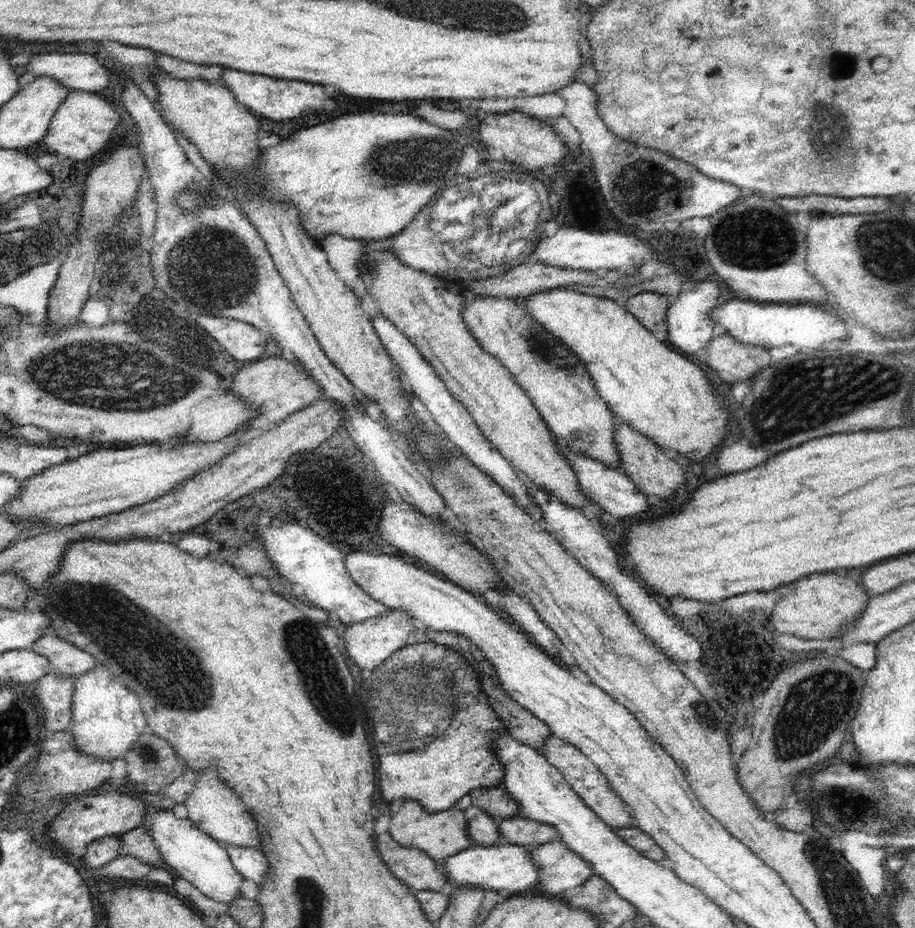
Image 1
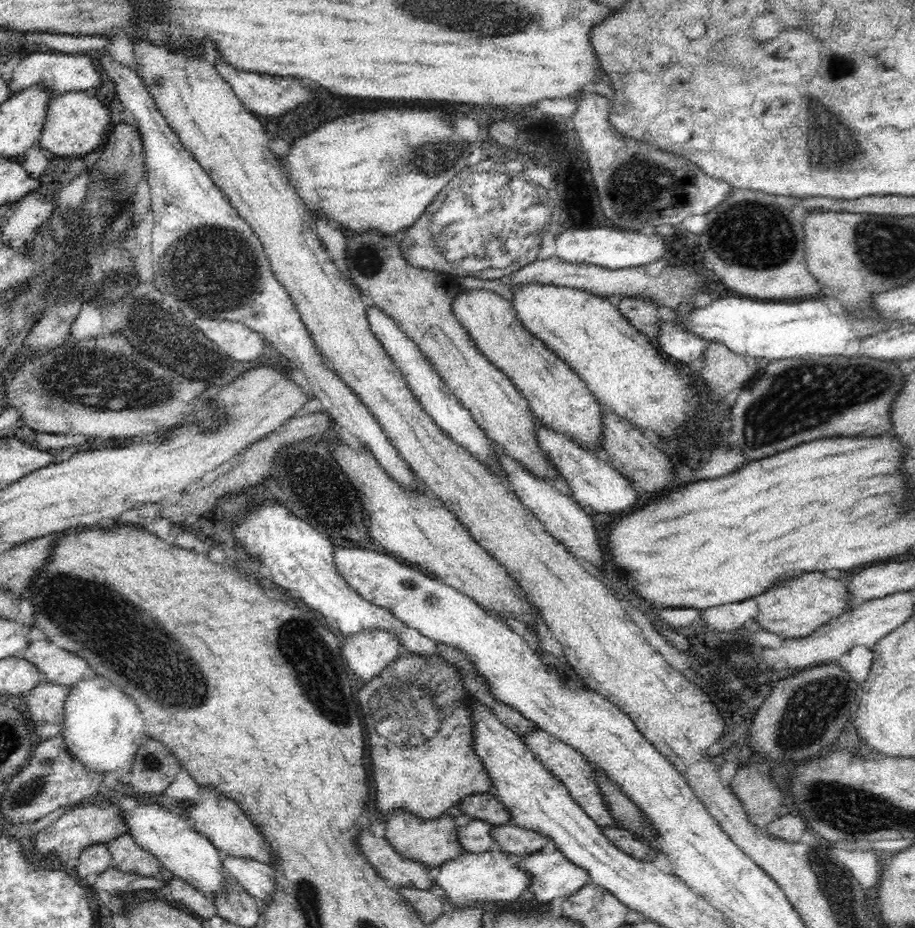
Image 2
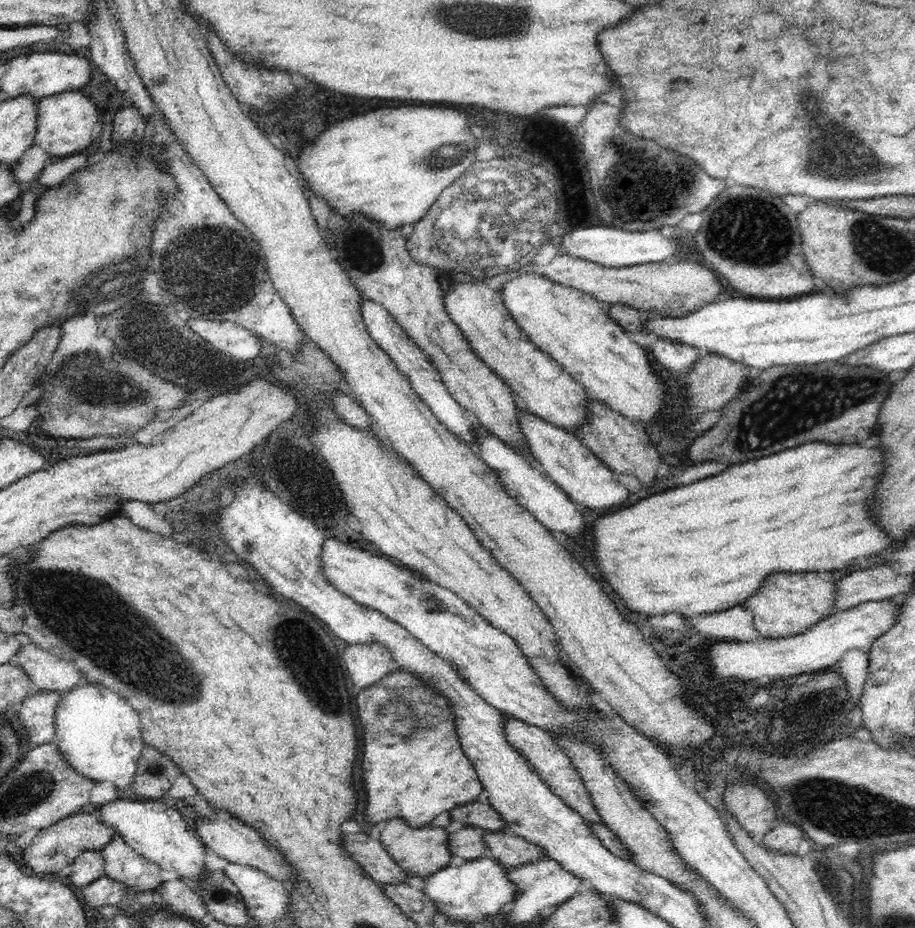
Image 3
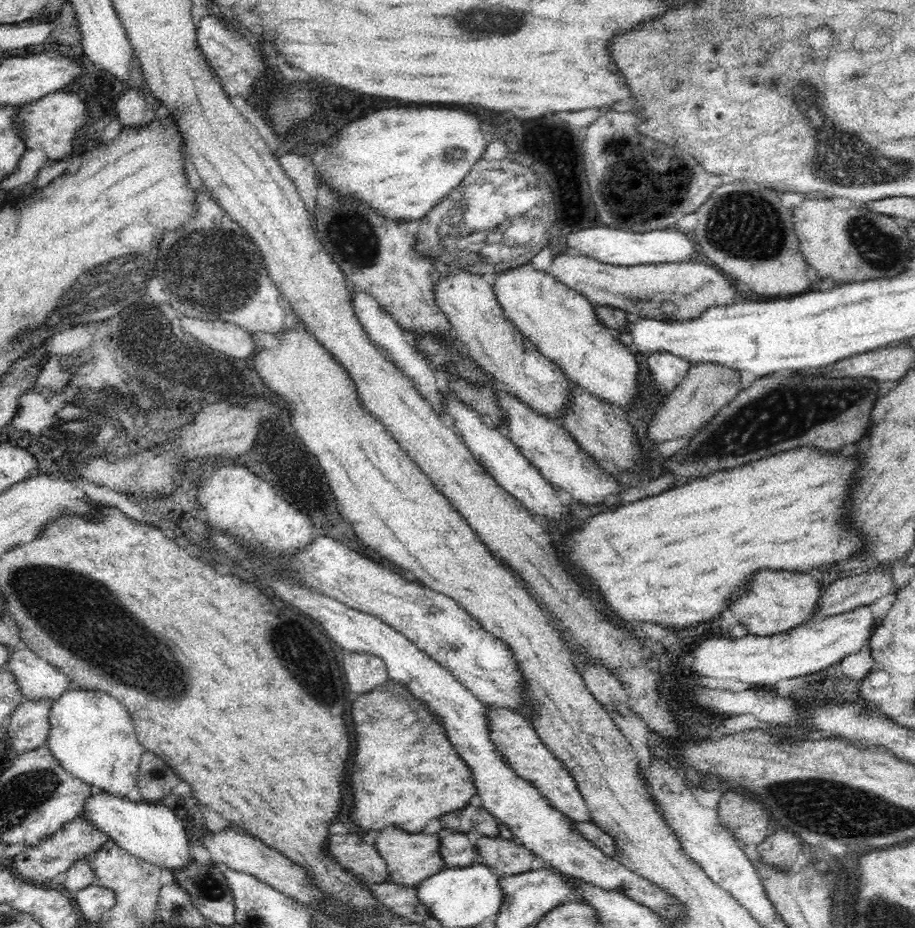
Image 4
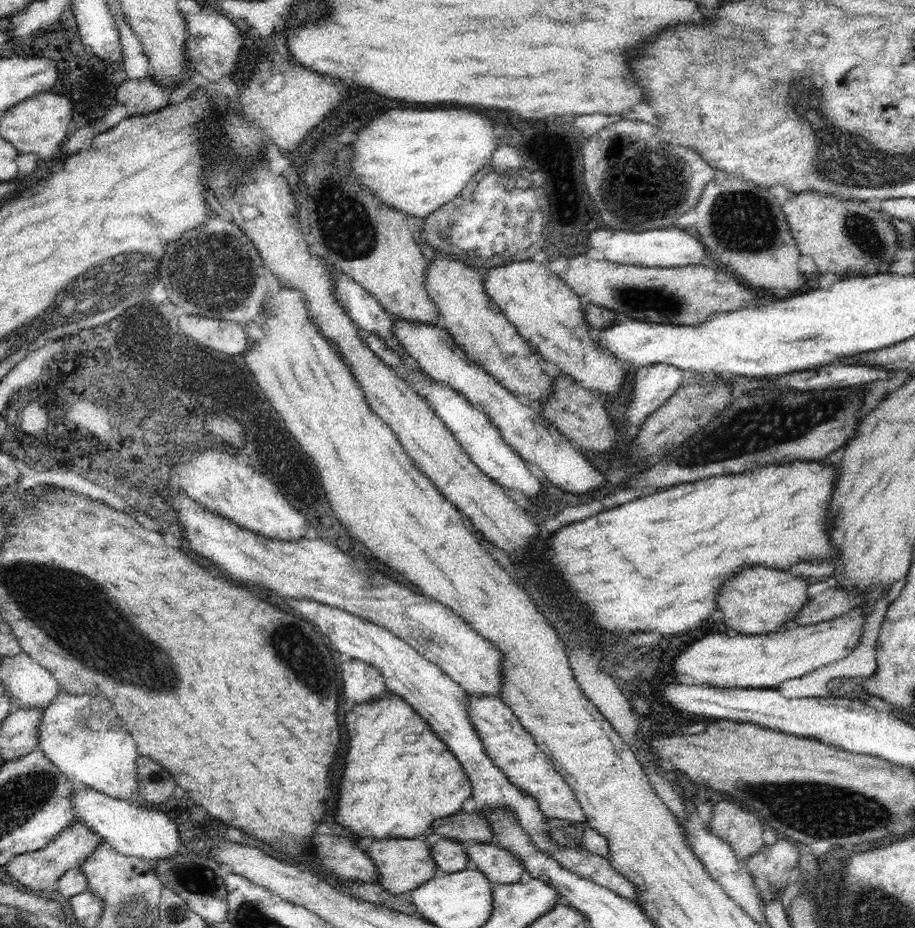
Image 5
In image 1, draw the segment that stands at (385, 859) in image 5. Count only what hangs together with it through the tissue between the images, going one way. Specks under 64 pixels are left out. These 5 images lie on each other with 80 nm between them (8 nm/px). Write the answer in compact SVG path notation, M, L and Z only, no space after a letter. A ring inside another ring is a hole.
M408 800L400 806L400 810L392 817L388 834L404 848L419 848L426 852L432 860L442 862L446 857L470 848L471 840L467 835L467 824L464 811L450 807L442 812L428 812L418 800Z

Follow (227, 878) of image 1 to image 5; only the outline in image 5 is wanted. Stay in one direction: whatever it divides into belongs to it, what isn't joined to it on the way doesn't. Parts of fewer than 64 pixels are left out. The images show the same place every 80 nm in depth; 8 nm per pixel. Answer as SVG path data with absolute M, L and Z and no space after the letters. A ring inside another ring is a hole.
M86 786L76 787L71 803L77 814L75 820L86 824L92 832L100 835L116 852L123 853L124 856L155 861L176 856L180 848L178 828L174 820L170 820L160 810L146 810L146 804L132 805L126 800L112 798Z

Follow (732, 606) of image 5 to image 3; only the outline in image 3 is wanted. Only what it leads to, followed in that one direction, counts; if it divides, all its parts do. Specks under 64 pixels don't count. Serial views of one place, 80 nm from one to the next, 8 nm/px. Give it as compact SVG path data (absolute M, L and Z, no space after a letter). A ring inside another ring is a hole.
M814 572L774 573L768 576L755 595L748 597L741 607L753 614L756 632L763 637L798 636L812 628L819 620L834 613L836 586L820 579Z

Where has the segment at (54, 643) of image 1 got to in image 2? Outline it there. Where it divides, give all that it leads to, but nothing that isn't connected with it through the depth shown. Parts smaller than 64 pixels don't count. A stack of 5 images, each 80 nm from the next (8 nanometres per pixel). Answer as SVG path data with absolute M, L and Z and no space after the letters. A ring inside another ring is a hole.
M46 640L31 642L24 651L18 652L15 656L18 658L29 658L32 663L38 665L36 669L44 674L42 676L43 680L45 682L51 682L52 684L63 684L64 686L73 687L77 681L95 675L94 670L86 664L86 660L64 649L58 648Z

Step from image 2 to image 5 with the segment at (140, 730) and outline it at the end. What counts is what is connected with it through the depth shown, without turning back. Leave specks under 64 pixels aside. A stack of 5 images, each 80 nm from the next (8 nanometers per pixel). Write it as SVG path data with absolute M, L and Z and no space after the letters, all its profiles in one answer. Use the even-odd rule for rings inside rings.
M60 692L43 710L37 728L37 746L48 760L78 787L90 787L136 804L138 798L132 794L139 790L137 744L121 724L116 706L102 697Z

